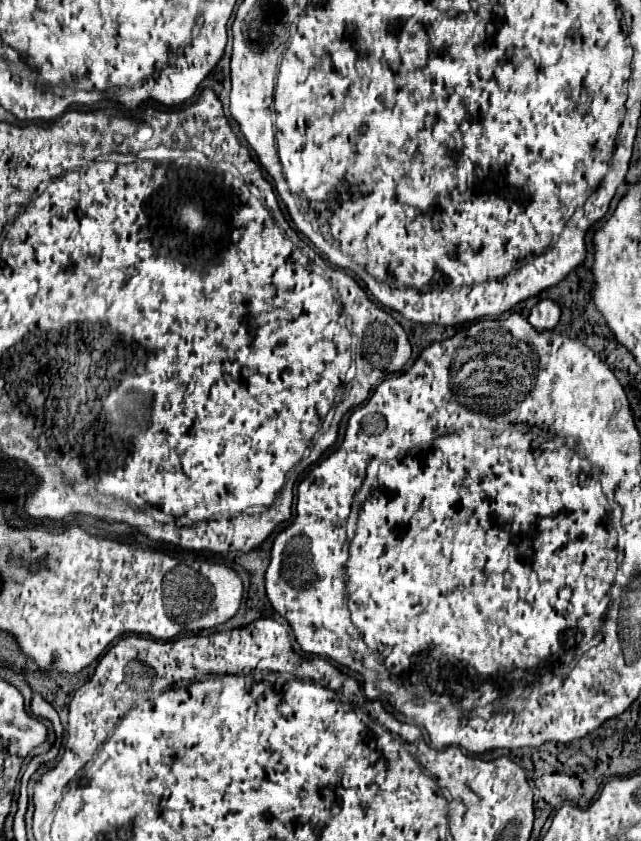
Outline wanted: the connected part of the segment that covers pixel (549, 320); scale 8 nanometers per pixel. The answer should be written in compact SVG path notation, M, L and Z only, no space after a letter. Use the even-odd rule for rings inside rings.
M540 300L530 316L528 316L530 324L534 326L536 332L546 332L546 330L554 330L558 320L560 320L560 306L554 300Z

